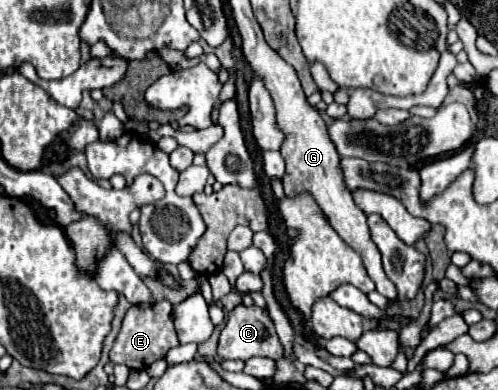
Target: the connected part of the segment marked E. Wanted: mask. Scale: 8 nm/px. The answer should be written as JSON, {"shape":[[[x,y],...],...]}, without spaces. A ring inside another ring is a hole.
{"shape":[[[163,299],[163,301],[155,301],[151,305],[151,311],[143,311],[143,309],[145,309],[143,305],[131,305],[131,309],[125,313],[121,321],[121,329],[109,351],[113,363],[127,365],[129,369],[147,369],[153,361],[163,359],[169,349],[179,345],[179,337],[171,321],[171,303]]]}

